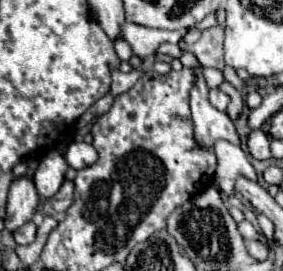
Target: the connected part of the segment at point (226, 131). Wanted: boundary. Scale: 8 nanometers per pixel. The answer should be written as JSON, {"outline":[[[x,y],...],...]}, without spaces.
{"outline":[[[194,67],[194,87],[190,89],[190,109],[194,121],[194,135],[200,145],[214,145],[218,139],[240,143],[230,117],[208,103],[208,85],[202,75],[202,67]]]}

